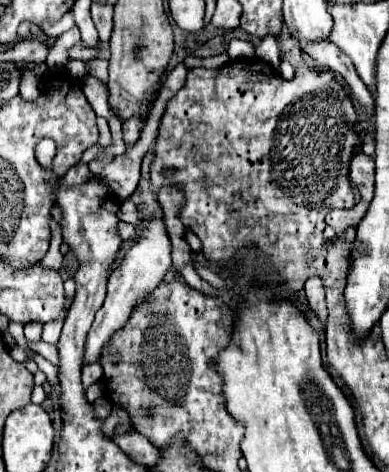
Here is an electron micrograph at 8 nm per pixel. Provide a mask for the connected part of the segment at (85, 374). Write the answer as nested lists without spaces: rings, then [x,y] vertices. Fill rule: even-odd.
[[[98,362],[91,363],[88,367],[84,367],[84,369],[82,369],[82,385],[84,385],[84,389],[88,389],[92,383],[95,383],[101,377],[103,377],[103,369]]]

